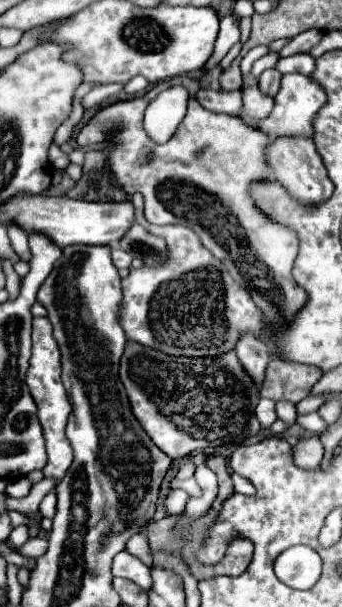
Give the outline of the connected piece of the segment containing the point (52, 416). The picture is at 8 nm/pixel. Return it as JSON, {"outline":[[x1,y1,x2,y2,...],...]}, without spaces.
{"outline":[[33,318,33,354,29,360,29,370,27,370,25,382,27,382,31,396,37,404,37,418,41,422,45,444,47,444,49,462,43,468,43,476,53,478,55,484,59,484,59,480,65,476,65,472,73,460,73,450,71,450,71,444,65,436,65,426,67,426,67,418,71,412,71,404,67,400,67,392,65,392,63,382,61,382,59,348,57,348,57,342,53,338,53,332,51,332,51,322,47,318]]}

